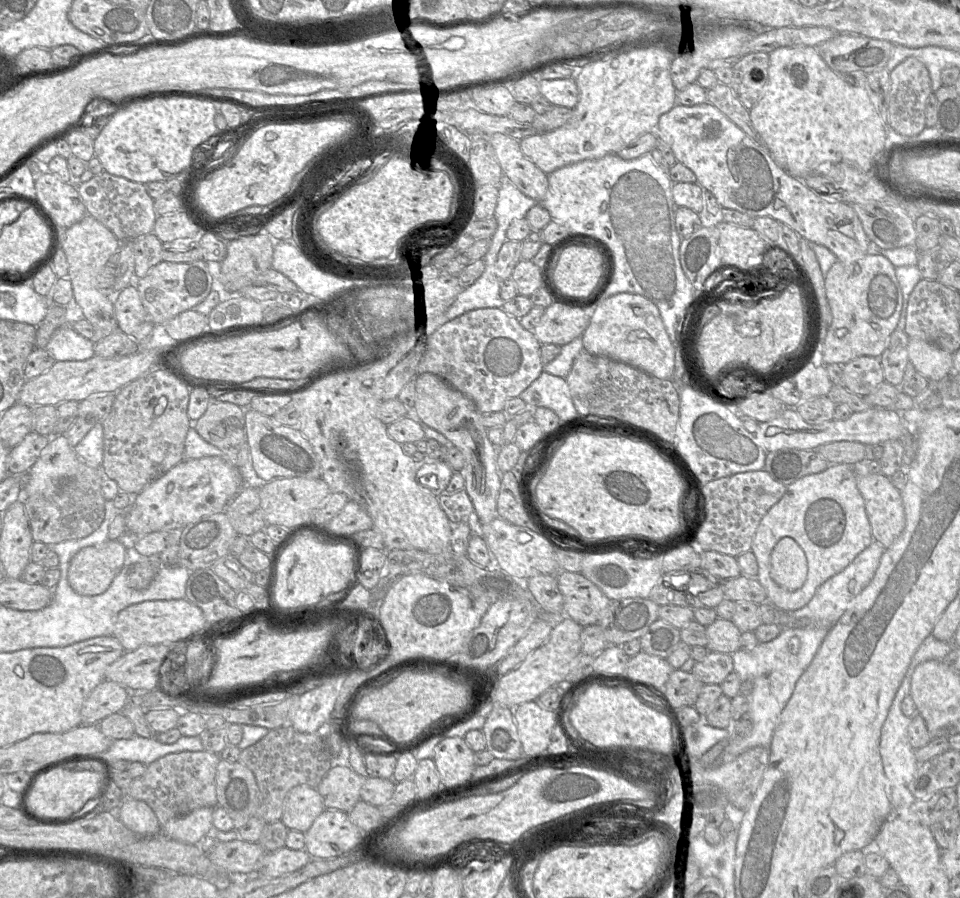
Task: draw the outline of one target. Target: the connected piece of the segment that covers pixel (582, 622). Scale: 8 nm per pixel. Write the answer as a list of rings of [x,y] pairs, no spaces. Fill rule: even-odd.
[[[561,571],[555,576],[564,599],[564,614],[582,627],[596,624],[610,599],[580,572]]]

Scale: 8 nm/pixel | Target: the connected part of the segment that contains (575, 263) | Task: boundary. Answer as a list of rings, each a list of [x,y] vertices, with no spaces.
[[[568,247],[559,256],[552,284],[559,295],[580,300],[595,287],[600,275],[601,257],[592,249]]]

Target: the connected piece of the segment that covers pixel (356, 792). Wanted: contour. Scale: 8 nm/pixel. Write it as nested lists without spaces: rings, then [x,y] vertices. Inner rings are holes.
[[[334,766],[316,787],[326,809],[348,812],[360,800],[360,790],[365,778],[349,766]]]

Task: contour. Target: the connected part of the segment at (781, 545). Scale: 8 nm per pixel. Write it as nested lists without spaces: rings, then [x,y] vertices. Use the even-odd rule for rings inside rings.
[[[783,537],[774,546],[769,559],[769,575],[787,591],[800,589],[808,576],[805,552],[791,537]]]

